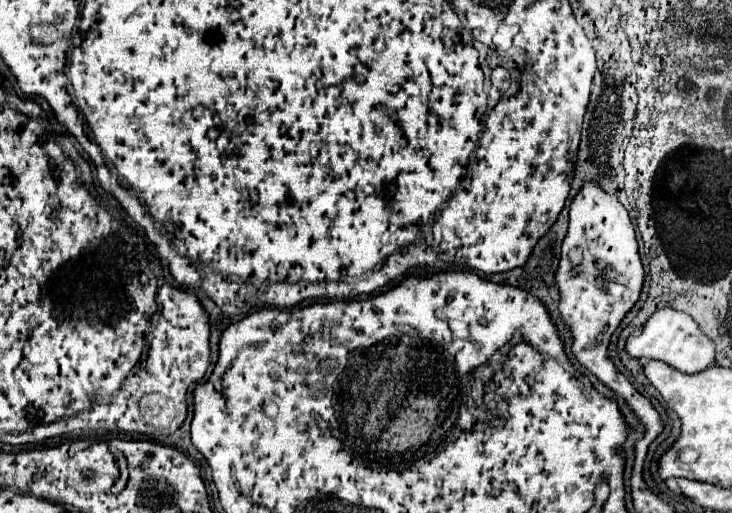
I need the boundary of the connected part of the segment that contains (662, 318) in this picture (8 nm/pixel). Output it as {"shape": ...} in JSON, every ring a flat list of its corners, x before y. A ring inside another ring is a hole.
{"shape":[[659,309,655,311,643,325,639,335,631,335,625,343,625,351,635,357,635,359,657,359,663,361,667,365,671,365,673,369,681,371,681,373,699,373,703,369,707,369,709,365,713,365,713,357,715,357,715,347,713,341,709,341,703,331,697,327,697,323,681,311,675,309]]}

